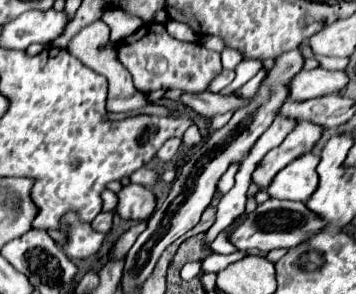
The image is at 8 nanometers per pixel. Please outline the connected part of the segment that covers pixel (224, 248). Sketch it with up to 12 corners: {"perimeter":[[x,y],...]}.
{"perimeter":[[227,229],[217,235],[211,249],[219,255],[237,251],[227,241]]}

